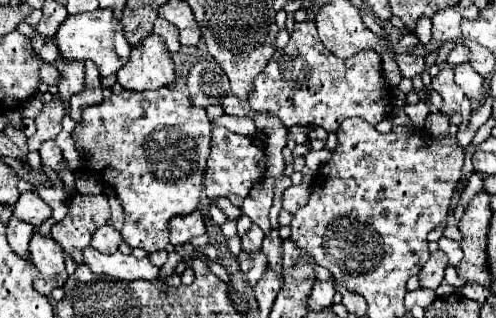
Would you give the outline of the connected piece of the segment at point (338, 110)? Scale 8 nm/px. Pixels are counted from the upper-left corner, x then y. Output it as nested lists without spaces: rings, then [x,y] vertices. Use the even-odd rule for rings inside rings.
[[[302,21],[294,23],[294,31],[290,35],[290,41],[284,49],[276,49],[272,59],[268,61],[266,69],[256,77],[252,83],[254,87],[250,89],[250,105],[252,109],[258,111],[270,111],[276,113],[286,127],[292,125],[316,125],[324,127],[328,133],[336,131],[340,121],[346,117],[362,117],[370,125],[376,125],[384,117],[392,113],[392,101],[390,95],[386,93],[386,85],[382,81],[382,59],[376,51],[360,51],[348,59],[338,59],[334,57],[318,39],[316,27],[312,21]]]

